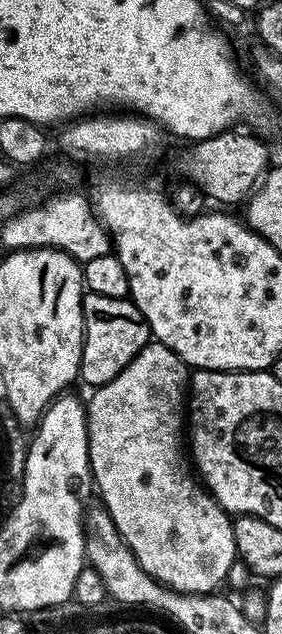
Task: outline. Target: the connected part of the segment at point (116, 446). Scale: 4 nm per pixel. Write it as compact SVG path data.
M151 341L141 349L141 353L137 353L137 357L133 357L133 361L129 361L129 365L125 365L125 369L121 369L121 373L117 373L117 377L113 377L113 381L109 381L103 387L94 388L90 394L91 400L88 398L85 406L87 408L87 452L91 462L91 477L94 486L96 488L99 486L99 495L103 498L100 499L101 506L109 513L109 517L113 517L113 525L117 525L117 533L121 533L121 537L125 541L125 545L129 545L133 557L137 557L141 569L145 569L145 573L149 573L149 577L153 577L164 587L169 587L172 591L179 591L182 595L210 595L216 589L222 588L219 586L222 585L223 578L230 573L231 566L237 563L233 519L211 496L211 492L207 490L206 486L197 481L193 474L192 464L189 462L189 451L185 446L185 404L189 399L189 368L187 364L164 343Z

